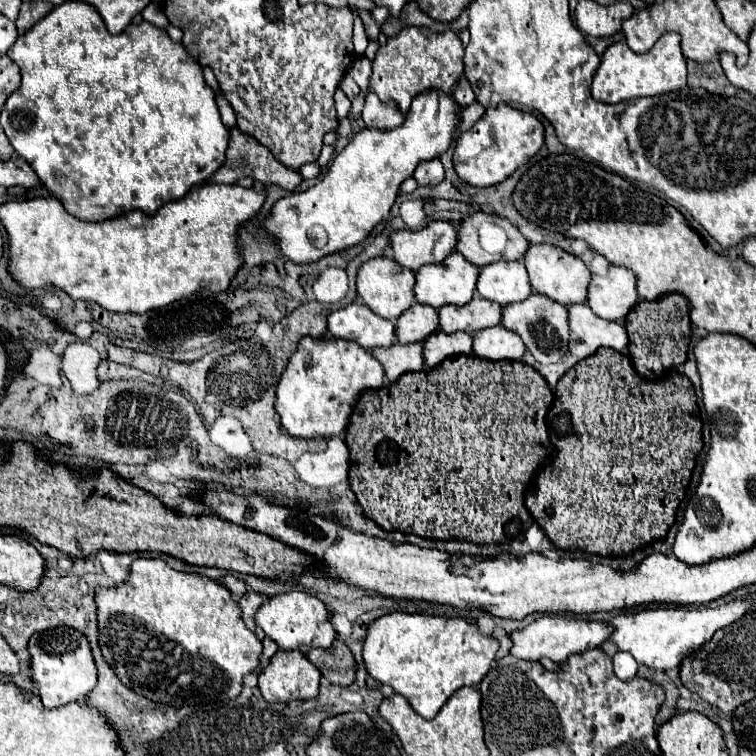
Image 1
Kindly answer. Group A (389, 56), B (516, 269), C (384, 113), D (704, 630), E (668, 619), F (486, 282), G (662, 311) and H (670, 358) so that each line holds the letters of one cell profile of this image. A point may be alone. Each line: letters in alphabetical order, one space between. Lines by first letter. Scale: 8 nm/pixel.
A
B F
C
D E
G H

